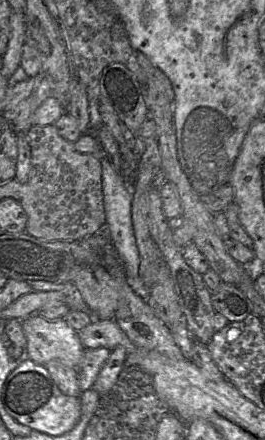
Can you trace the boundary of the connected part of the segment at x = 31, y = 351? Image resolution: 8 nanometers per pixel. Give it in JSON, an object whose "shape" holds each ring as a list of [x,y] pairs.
{"shape":[[[33,314],[22,320],[22,330],[29,359],[33,362],[45,366],[50,361],[58,360],[78,372],[86,349],[80,342],[78,332],[64,319],[47,320]]]}

